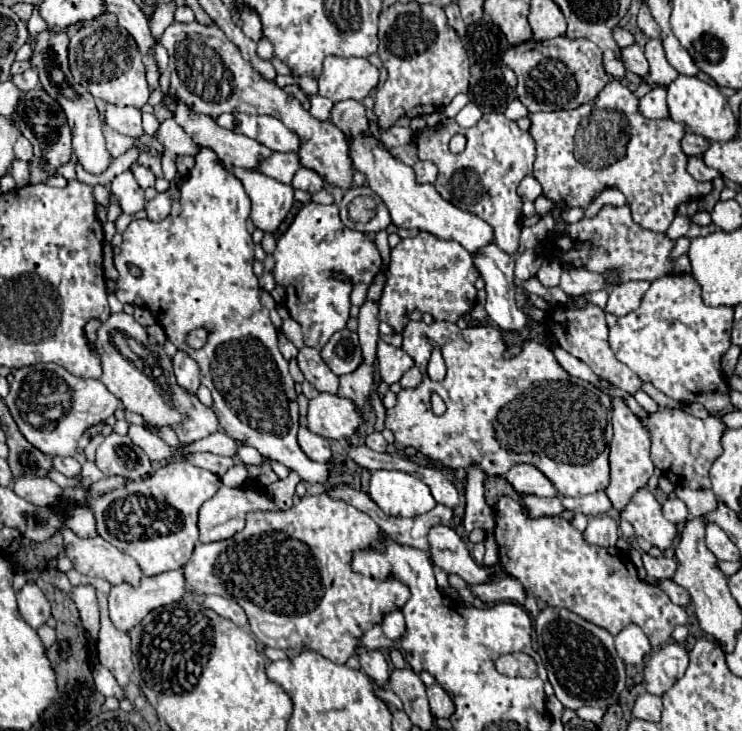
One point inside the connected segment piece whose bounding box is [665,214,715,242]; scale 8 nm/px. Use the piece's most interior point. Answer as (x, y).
(682, 225)

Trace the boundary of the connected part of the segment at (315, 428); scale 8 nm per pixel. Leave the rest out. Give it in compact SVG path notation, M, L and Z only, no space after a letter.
M321 392L317 398L309 400L307 428L323 438L341 440L351 438L365 424L365 412L349 398L339 398L337 394Z

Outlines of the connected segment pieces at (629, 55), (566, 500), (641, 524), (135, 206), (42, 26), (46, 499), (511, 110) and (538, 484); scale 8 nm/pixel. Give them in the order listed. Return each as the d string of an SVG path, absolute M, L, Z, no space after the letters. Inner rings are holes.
M637 44L631 46L631 48L623 48L621 50L621 60L625 64L625 68L637 76L641 76L643 80L647 80L649 76L649 64L647 64L647 58L643 54L643 48L639 48Z
M595 492L589 496L577 496L577 498L569 498L569 496L559 496L559 498L563 502L563 508L573 514L581 512L585 516L597 516L611 510L611 502L605 492Z
M641 488L633 496L631 504L627 504L627 508L621 512L621 518L635 528L635 536L645 538L661 552L665 552L677 536L677 526L665 520L661 514L661 504L647 488Z
M131 170L115 176L115 180L111 182L111 194L115 196L123 214L137 214L139 210L145 208L143 190L135 182Z
M35 8L32 12L31 19L27 22L27 29L29 32L30 40L33 43L37 34L41 33L43 30L48 29L48 25L39 15L38 9Z
M33 474L17 476L13 480L13 490L17 496L25 498L31 504L39 504L39 506L53 504L57 496L61 494L61 488L53 480L45 476L33 476Z
M513 100L509 106L507 106L507 110L505 110L505 116L509 118L509 120L519 120L519 118L523 118L523 116L527 116L529 112L527 112L527 108L523 108L523 104L519 102L519 100Z
M515 464L507 472L507 480L519 494L535 494L535 496L555 496L557 494L553 482L531 464Z

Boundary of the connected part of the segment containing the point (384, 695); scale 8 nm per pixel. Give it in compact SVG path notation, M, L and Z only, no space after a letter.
M376 687L374 694L380 699L384 700L387 704L392 703L397 709L403 710L403 703L399 697L390 689L384 690Z

